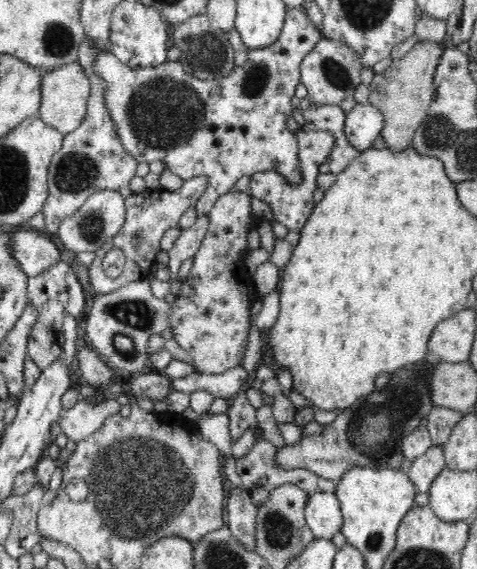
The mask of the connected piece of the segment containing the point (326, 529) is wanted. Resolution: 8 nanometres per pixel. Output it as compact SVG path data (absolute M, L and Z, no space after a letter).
M314 492L307 501L304 517L314 539L331 540L343 525L340 500L334 492Z

